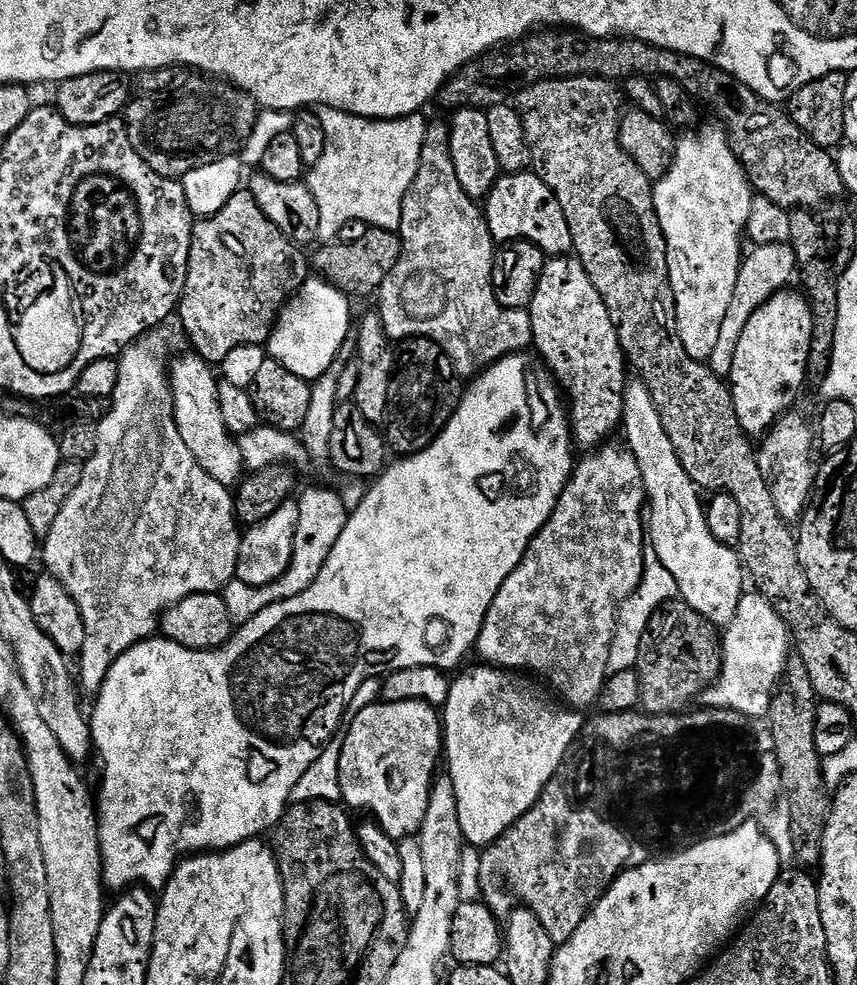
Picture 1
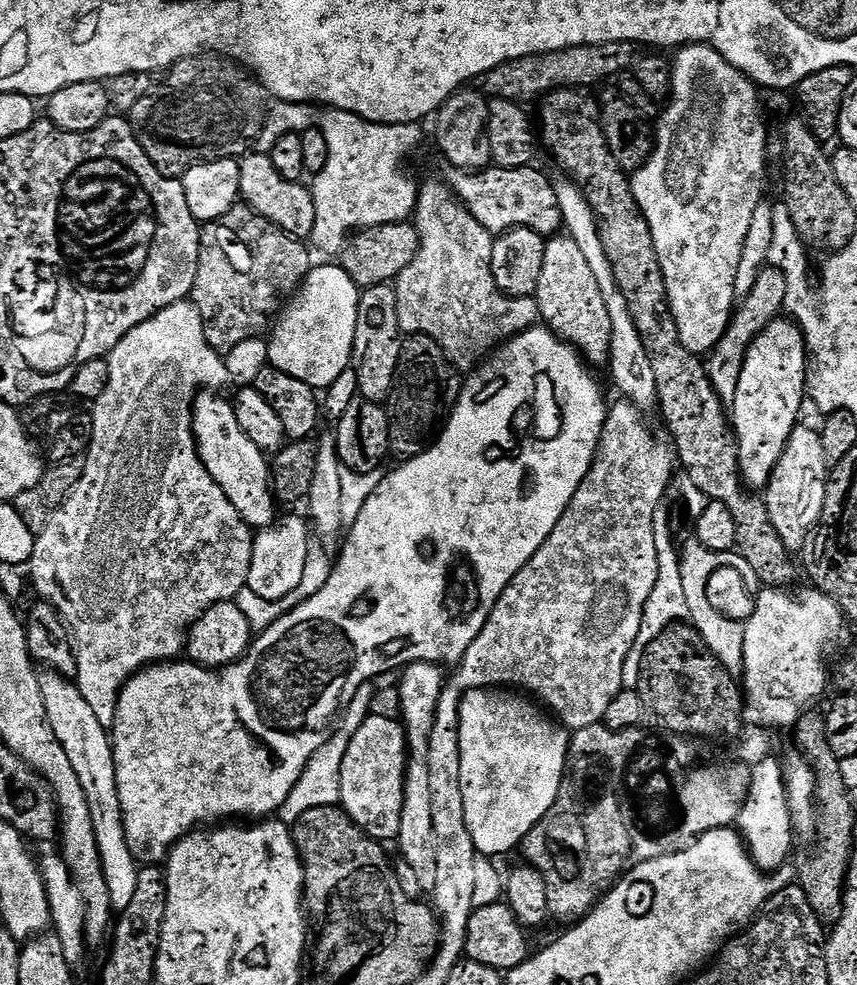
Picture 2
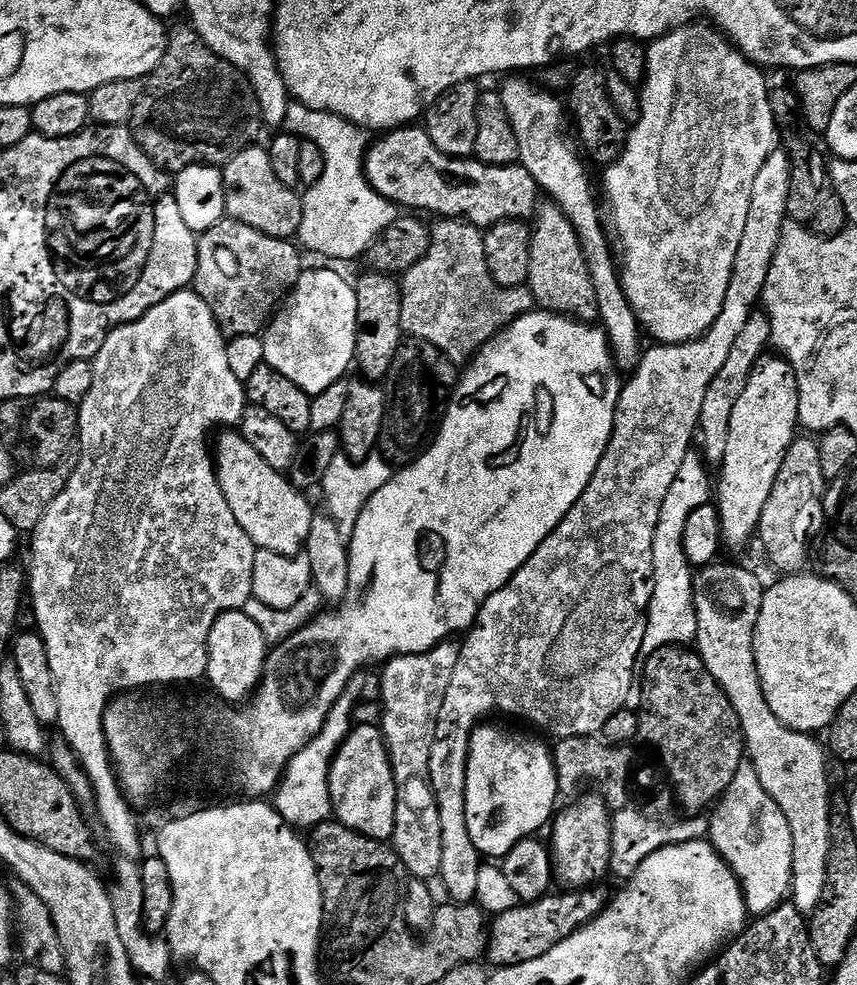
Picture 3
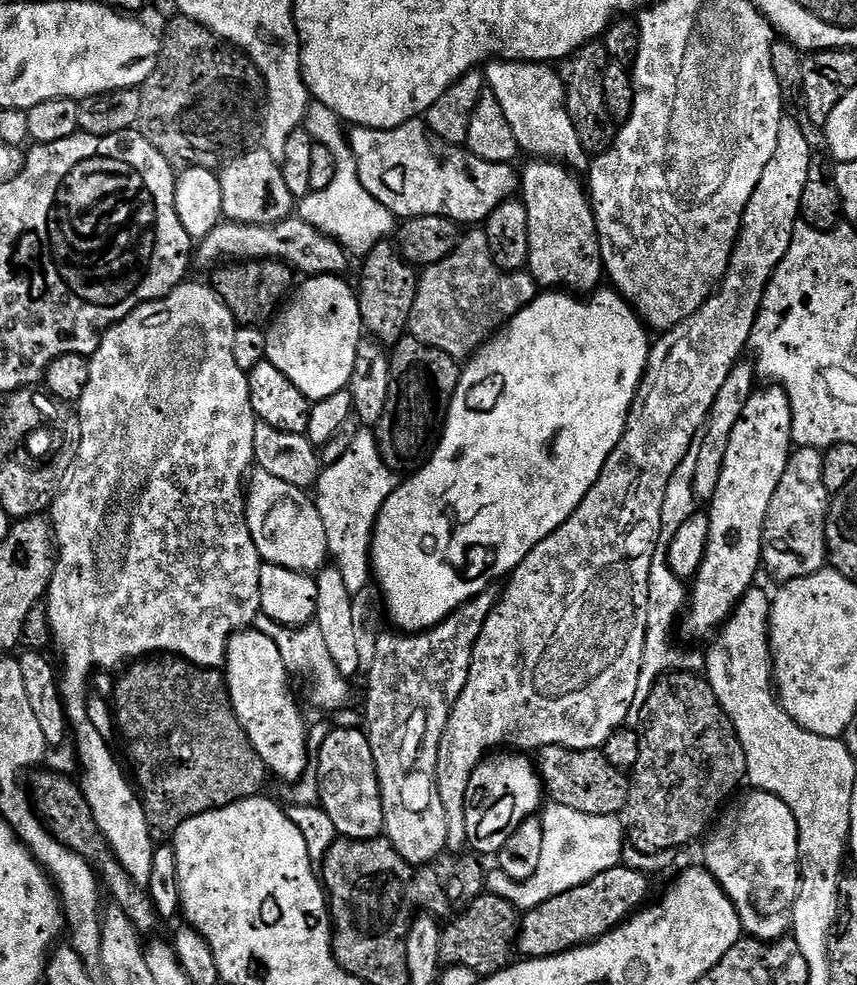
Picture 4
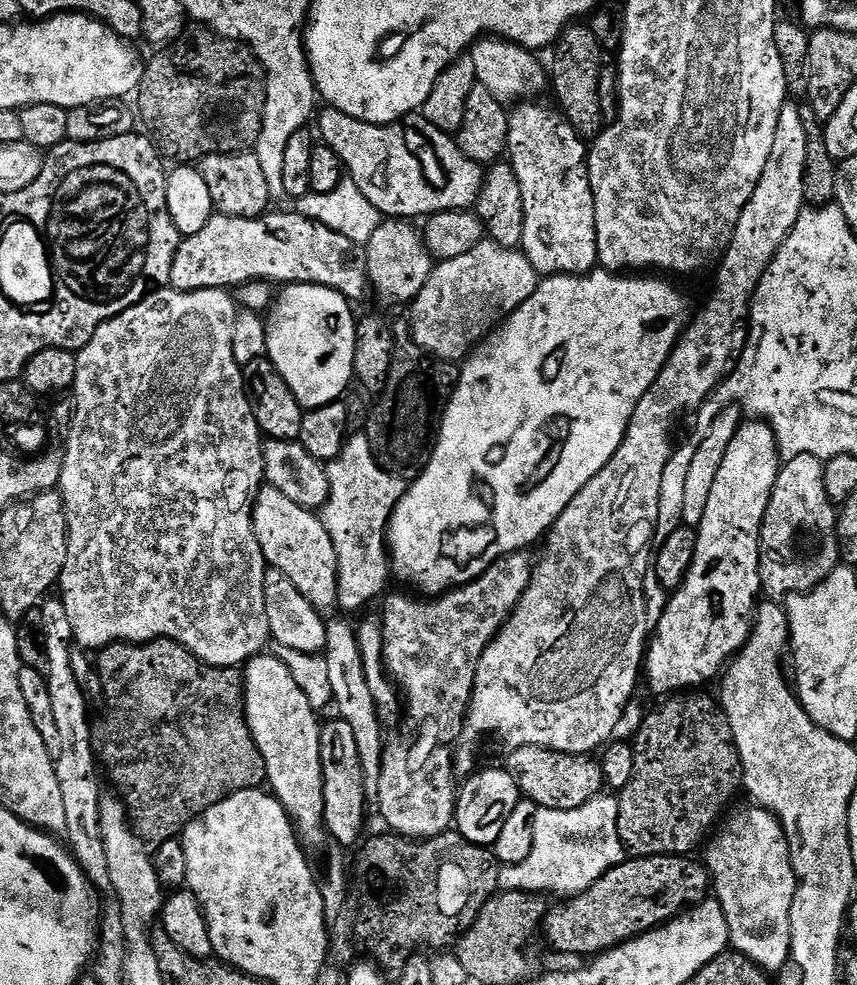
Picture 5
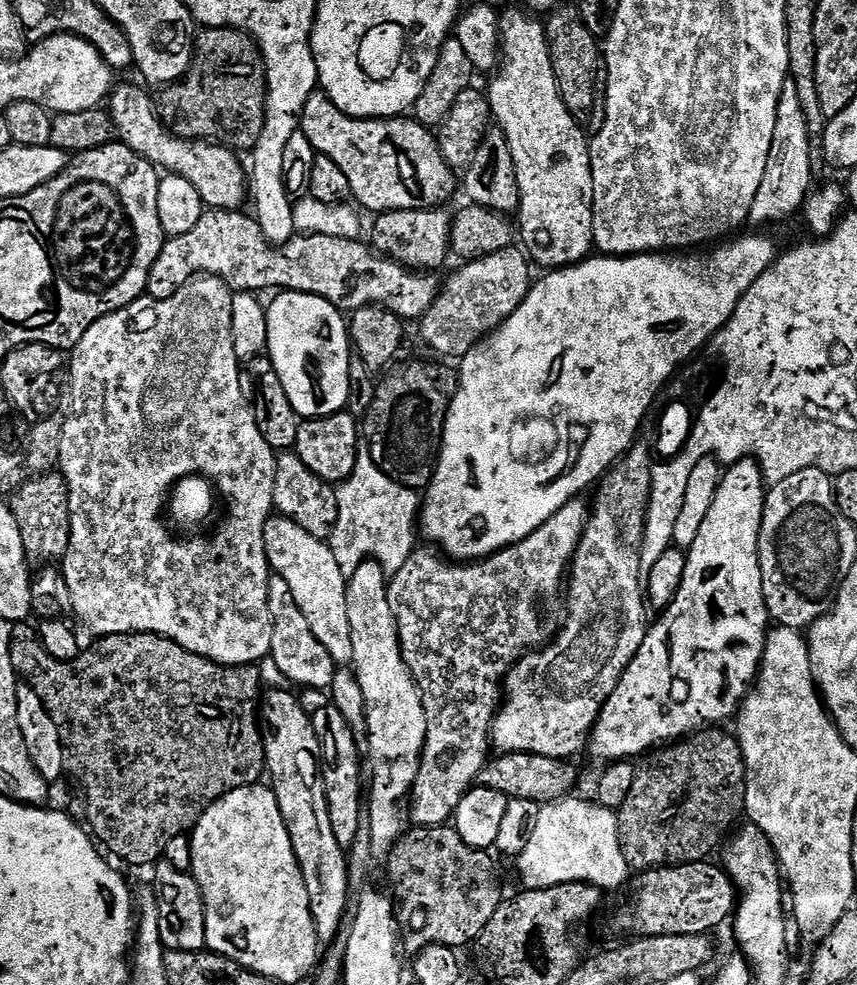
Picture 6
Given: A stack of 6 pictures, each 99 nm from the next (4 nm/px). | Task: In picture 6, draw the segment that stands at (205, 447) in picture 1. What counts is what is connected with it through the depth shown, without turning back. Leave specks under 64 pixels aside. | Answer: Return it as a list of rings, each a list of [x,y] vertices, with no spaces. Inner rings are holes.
[[[273,515],[264,528],[269,569],[289,584],[294,601],[309,620],[313,634],[325,645],[340,646],[351,636],[348,617],[348,580],[325,541],[314,538],[287,516]]]

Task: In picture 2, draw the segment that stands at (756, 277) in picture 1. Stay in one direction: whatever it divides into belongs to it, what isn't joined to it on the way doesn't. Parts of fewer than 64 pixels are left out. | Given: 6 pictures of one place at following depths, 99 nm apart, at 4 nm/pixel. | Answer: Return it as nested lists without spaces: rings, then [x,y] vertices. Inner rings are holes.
[[[765,267],[764,271],[758,274],[758,282],[745,296],[737,303],[732,320],[726,326],[722,338],[712,349],[706,360],[708,377],[716,391],[718,398],[723,402],[730,402],[738,390],[738,378],[742,372],[742,362],[758,334],[770,326],[785,311],[784,303],[788,293],[788,279],[779,268]]]

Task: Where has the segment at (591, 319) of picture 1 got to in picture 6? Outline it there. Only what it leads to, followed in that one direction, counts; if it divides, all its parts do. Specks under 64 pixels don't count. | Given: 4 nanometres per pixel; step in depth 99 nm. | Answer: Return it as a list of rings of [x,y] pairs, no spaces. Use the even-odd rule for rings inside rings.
[[[527,11],[508,12],[499,17],[502,59],[498,64],[500,76],[491,77],[492,85],[486,88],[488,104],[501,132],[508,137],[508,145],[514,154],[514,166],[518,174],[520,211],[518,213],[518,236],[524,239],[527,255],[544,270],[570,268],[581,260],[589,259],[593,251],[592,242],[592,150],[589,137],[580,129],[581,121],[572,111],[560,93],[560,83],[552,68],[552,55],[548,45],[545,25]]]

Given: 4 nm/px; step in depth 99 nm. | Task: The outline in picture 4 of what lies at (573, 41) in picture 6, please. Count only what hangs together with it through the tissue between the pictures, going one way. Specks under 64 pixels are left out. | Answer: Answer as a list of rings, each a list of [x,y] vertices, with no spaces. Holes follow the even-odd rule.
[[[593,42],[582,45],[559,65],[558,71],[566,90],[566,110],[574,130],[578,130],[578,142],[582,142],[589,157],[601,156],[616,141],[618,125],[610,120],[603,93],[603,74],[610,61],[603,43]]]

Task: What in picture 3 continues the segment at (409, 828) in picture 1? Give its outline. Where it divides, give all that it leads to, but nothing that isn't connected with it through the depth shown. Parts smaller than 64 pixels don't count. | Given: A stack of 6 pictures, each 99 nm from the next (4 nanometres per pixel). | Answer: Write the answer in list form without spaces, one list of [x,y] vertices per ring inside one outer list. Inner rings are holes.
[[[355,725],[352,732],[336,751],[328,771],[330,798],[335,819],[350,830],[362,833],[372,840],[391,841],[396,821],[396,779],[392,773],[392,759],[388,756],[388,747],[384,744],[384,733],[377,726]]]

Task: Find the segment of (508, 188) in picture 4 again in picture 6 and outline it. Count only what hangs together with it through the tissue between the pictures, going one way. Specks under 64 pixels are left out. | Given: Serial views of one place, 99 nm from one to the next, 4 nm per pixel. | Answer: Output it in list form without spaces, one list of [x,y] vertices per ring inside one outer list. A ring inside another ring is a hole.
[[[322,90],[313,92],[310,99],[306,102],[304,107],[304,113],[300,115],[299,131],[306,134],[306,138],[310,138],[310,142],[314,146],[314,150],[317,154],[330,158],[336,163],[338,168],[346,174],[346,178],[350,182],[350,190],[352,191],[355,203],[359,205],[361,209],[369,208],[372,214],[379,214],[382,212],[405,212],[406,210],[414,210],[415,208],[434,208],[437,206],[444,206],[444,203],[455,194],[456,188],[458,192],[458,176],[454,171],[451,164],[444,159],[443,152],[440,151],[440,145],[437,137],[432,136],[427,127],[421,124],[419,120],[415,118],[361,118],[359,116],[347,116],[342,110],[338,110],[338,106],[334,106],[334,102],[325,94]]]

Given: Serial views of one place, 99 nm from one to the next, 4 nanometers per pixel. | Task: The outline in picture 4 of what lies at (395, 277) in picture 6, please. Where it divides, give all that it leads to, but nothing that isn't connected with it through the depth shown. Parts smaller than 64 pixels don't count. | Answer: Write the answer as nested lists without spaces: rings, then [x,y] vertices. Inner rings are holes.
[[[289,218],[278,224],[233,224],[221,222],[210,234],[206,234],[199,241],[194,252],[195,267],[215,269],[221,263],[220,256],[225,256],[228,262],[243,262],[245,260],[278,260],[281,264],[288,265],[297,273],[305,272],[305,277],[313,276],[340,276],[348,268],[350,254],[337,240],[331,240],[326,234],[322,234],[316,228],[310,226],[305,220]]]

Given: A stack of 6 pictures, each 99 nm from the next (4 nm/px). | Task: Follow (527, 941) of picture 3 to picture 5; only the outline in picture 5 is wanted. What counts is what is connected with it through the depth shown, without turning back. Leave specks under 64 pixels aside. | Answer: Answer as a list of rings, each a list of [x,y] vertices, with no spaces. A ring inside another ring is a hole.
[[[691,855],[687,856],[636,856],[635,858],[625,859],[623,863],[615,865],[604,876],[596,882],[596,884],[590,886],[585,892],[578,893],[575,896],[565,899],[562,903],[555,908],[555,906],[549,907],[548,915],[544,918],[544,926],[542,929],[543,939],[556,952],[561,952],[564,956],[588,956],[584,958],[595,958],[603,953],[610,951],[612,948],[616,948],[619,944],[625,944],[626,941],[632,940],[635,936],[641,936],[647,932],[652,932],[656,928],[662,927],[663,924],[669,924],[672,920],[675,920],[684,915],[685,912],[696,907],[697,904],[701,904],[702,901],[709,899],[710,896],[710,877],[708,875],[708,869],[699,859],[693,858]]]

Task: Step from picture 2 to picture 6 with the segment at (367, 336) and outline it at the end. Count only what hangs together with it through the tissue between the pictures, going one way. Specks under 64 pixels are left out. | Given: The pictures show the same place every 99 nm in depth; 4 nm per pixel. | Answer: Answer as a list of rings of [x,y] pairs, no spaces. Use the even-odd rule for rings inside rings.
[[[439,207],[434,208],[415,208],[405,212],[382,212],[375,217],[376,225],[373,226],[372,232],[376,235],[374,241],[375,247],[389,260],[397,260],[399,264],[406,268],[419,270],[422,272],[432,272],[440,270],[444,263],[450,257],[450,245],[452,242],[452,216],[444,213]]]

